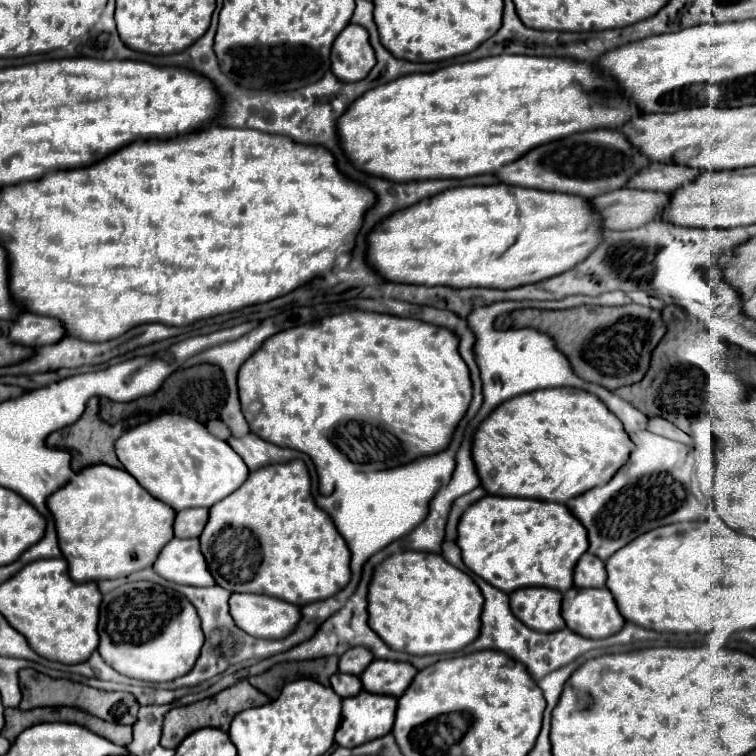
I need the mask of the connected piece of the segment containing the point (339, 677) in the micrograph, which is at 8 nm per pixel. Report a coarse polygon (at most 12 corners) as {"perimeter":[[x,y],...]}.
{"perimeter":[[333,674],[331,688],[341,696],[357,696],[361,680],[353,674]]}

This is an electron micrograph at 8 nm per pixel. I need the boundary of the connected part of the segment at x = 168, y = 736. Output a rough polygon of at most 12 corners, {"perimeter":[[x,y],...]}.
{"perimeter":[[247,680],[213,698],[173,708],[161,746],[177,748],[199,728],[227,732],[235,714],[269,698]]}

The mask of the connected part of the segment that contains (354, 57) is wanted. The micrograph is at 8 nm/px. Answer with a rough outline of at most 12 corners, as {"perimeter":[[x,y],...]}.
{"perimeter":[[349,24],[333,42],[331,70],[357,82],[375,54],[369,34]]}

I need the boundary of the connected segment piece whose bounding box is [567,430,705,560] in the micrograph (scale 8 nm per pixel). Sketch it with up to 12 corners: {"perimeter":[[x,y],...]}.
{"perimeter":[[631,434],[629,462],[567,502],[607,560],[637,536],[701,520],[689,446]]}

